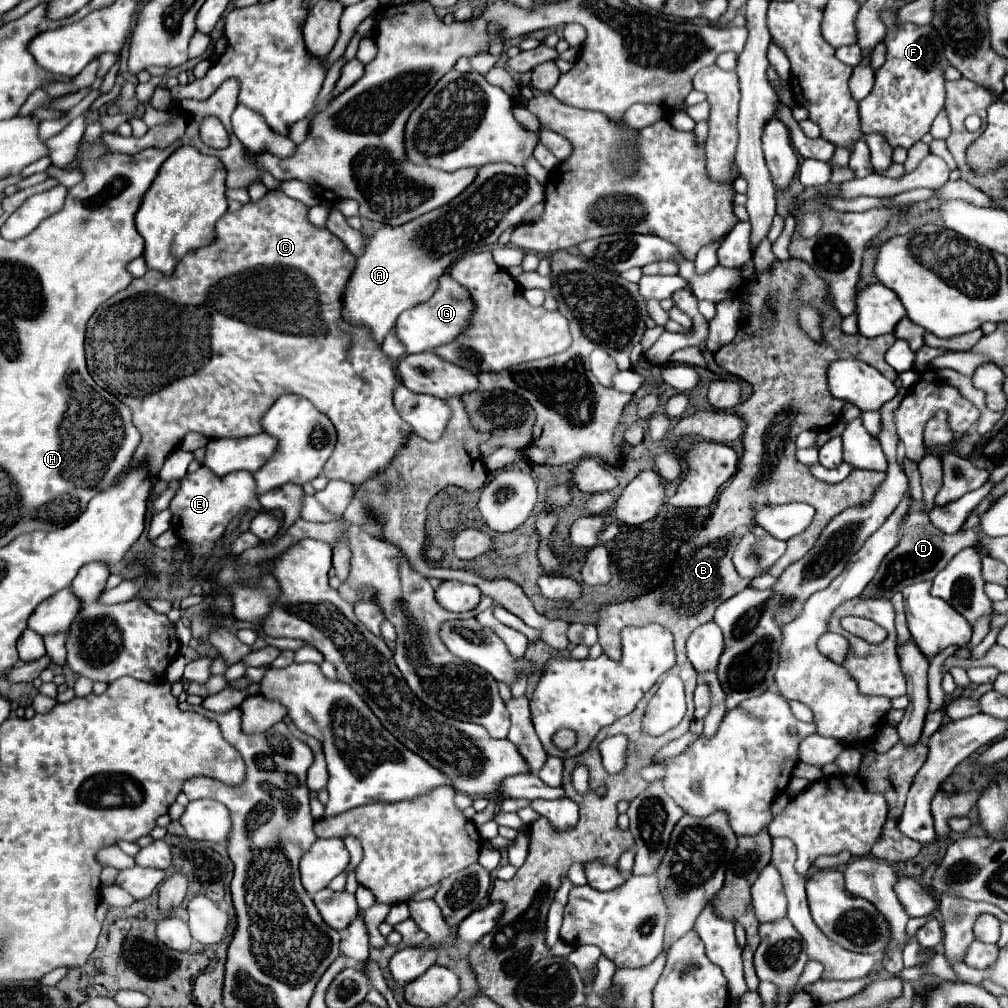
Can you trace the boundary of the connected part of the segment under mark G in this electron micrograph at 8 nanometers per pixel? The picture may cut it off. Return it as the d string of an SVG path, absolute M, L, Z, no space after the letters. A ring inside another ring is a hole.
M444 274L438 290L426 304L406 310L402 312L402 316L398 316L396 334L406 346L408 354L428 352L428 350L434 350L438 346L444 346L456 340L470 326L472 312L474 312L474 300L470 298L470 292L462 284L458 284L450 274Z

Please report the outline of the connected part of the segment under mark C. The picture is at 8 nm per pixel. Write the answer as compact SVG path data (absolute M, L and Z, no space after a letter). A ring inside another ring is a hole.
M274 190L268 192L260 202L244 204L240 212L230 214L226 212L218 224L216 224L216 242L198 250L188 252L180 264L176 266L174 274L162 276L156 270L148 270L142 278L136 278L130 282L130 286L118 294L114 294L110 300L106 300L88 320L86 330L86 360L88 360L88 372L90 376L100 384L112 390L112 394L124 402L132 410L132 422L138 428L142 440L140 446L134 452L132 466L136 466L140 460L146 460L154 480L158 478L158 472L166 460L166 456L180 446L182 438L188 432L200 432L206 438L240 438L240 436L254 436L262 432L260 418L264 416L270 402L274 402L282 394L298 394L308 398L322 414L326 414L338 432L338 442L334 448L334 454L324 466L324 474L328 478L338 478L344 482L366 482L372 476L386 470L396 456L396 452L408 442L408 436L414 432L408 422L404 422L392 402L392 392L400 384L400 376L390 362L390 358L382 352L380 344L370 336L370 330L366 326L354 326L348 324L342 318L342 294L350 280L350 274L356 268L356 258L346 250L340 238L336 238L328 228L316 228L306 218L308 206L288 198L284 192Z

